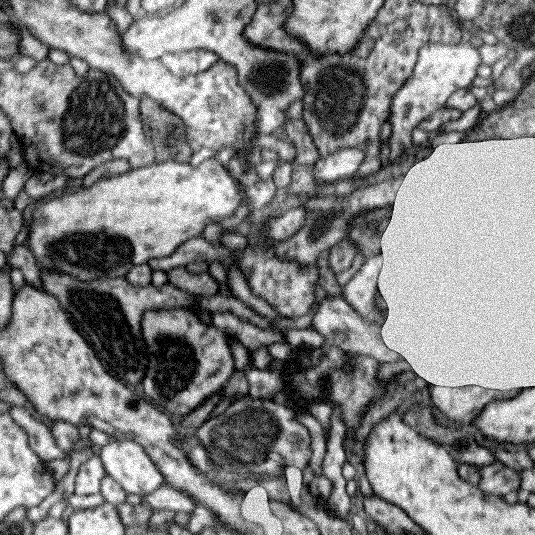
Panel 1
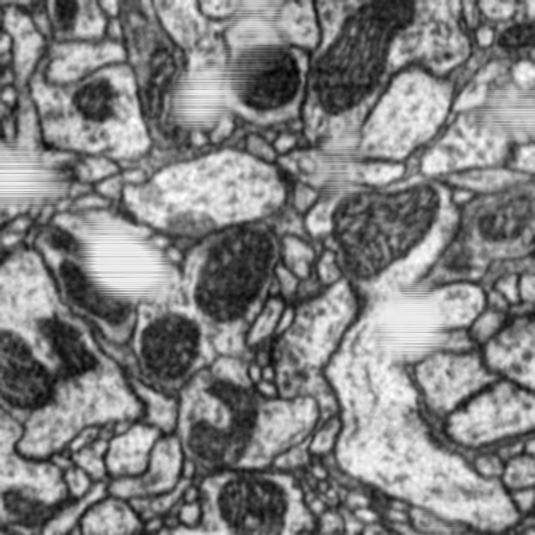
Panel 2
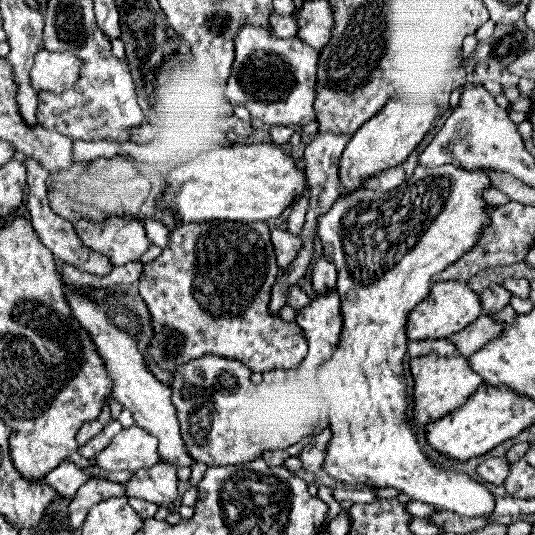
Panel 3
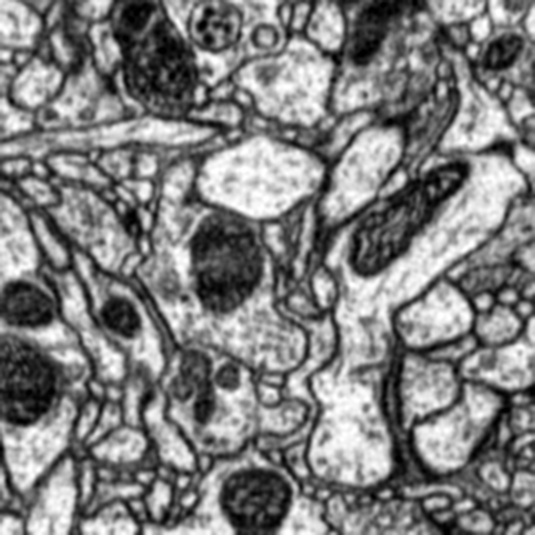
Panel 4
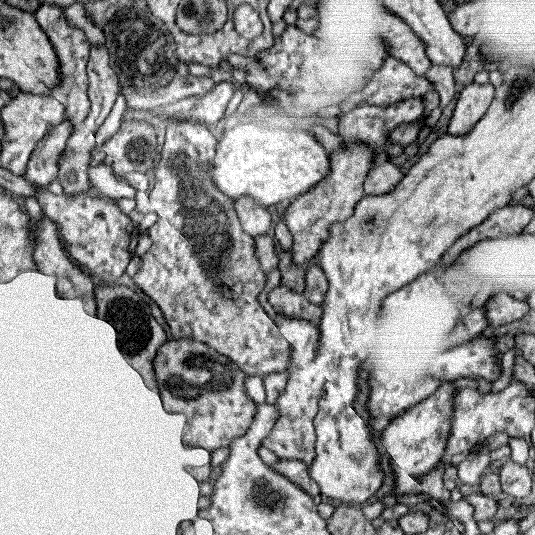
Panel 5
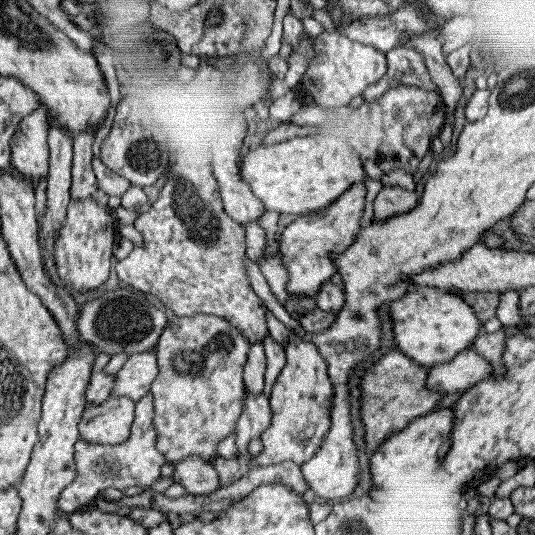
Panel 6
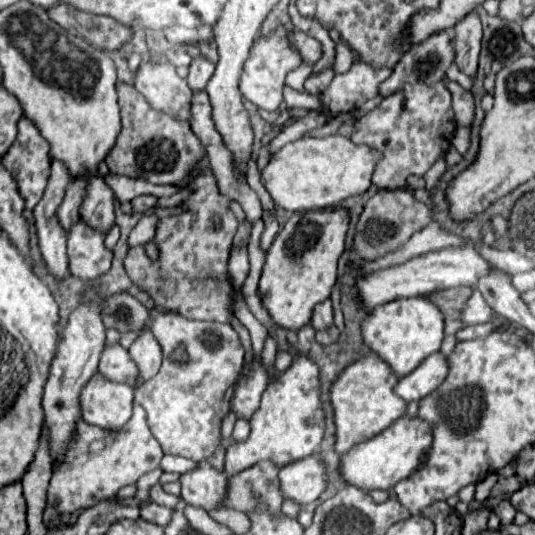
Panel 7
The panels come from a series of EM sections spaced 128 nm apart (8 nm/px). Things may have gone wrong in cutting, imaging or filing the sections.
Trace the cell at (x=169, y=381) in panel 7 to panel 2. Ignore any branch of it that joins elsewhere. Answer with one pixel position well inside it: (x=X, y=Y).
(x=224, y=423)

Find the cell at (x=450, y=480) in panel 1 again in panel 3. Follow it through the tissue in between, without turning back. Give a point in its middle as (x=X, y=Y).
(x=387, y=246)

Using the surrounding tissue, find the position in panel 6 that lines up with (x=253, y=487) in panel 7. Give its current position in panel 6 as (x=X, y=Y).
(x=260, y=495)

